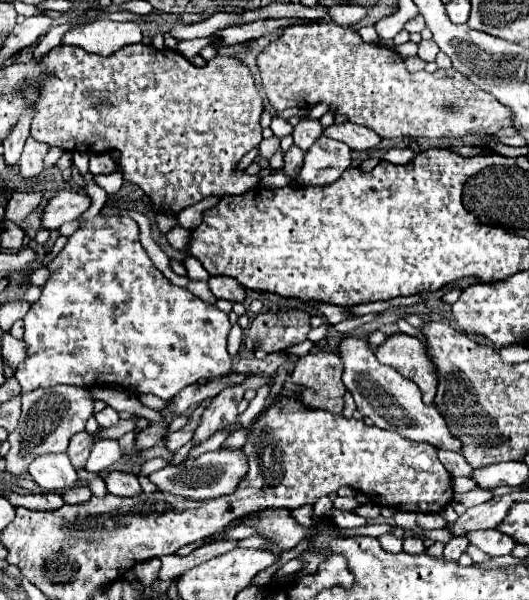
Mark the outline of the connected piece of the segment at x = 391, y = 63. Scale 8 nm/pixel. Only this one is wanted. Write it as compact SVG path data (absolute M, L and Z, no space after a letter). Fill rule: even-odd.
M335 21L293 25L283 31L283 35L269 43L257 57L263 87L269 103L283 111L287 107L313 107L317 103L327 103L331 113L343 113L349 121L369 127L381 139L395 137L463 137L469 133L495 135L499 129L511 125L511 111L501 107L493 95L475 87L465 75L457 73L453 67L437 69L435 73L419 71L409 73L403 59L387 47L365 43L357 31L339 27Z

